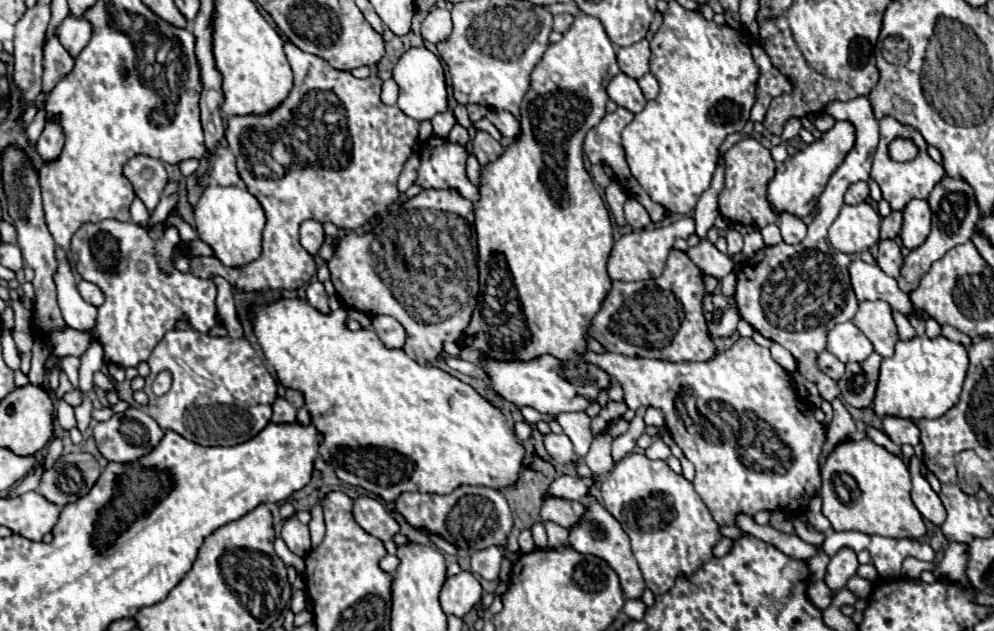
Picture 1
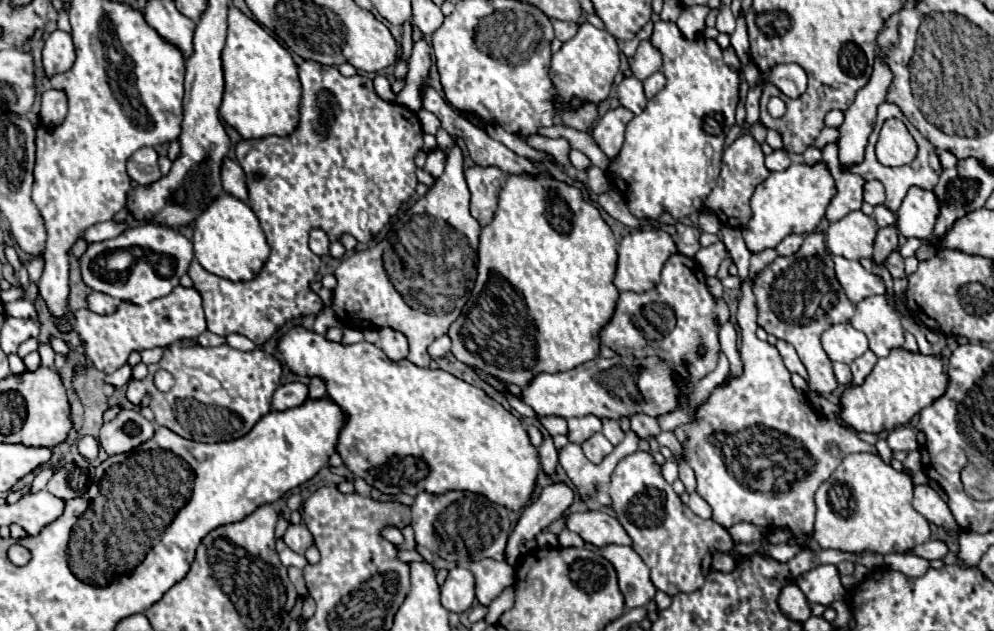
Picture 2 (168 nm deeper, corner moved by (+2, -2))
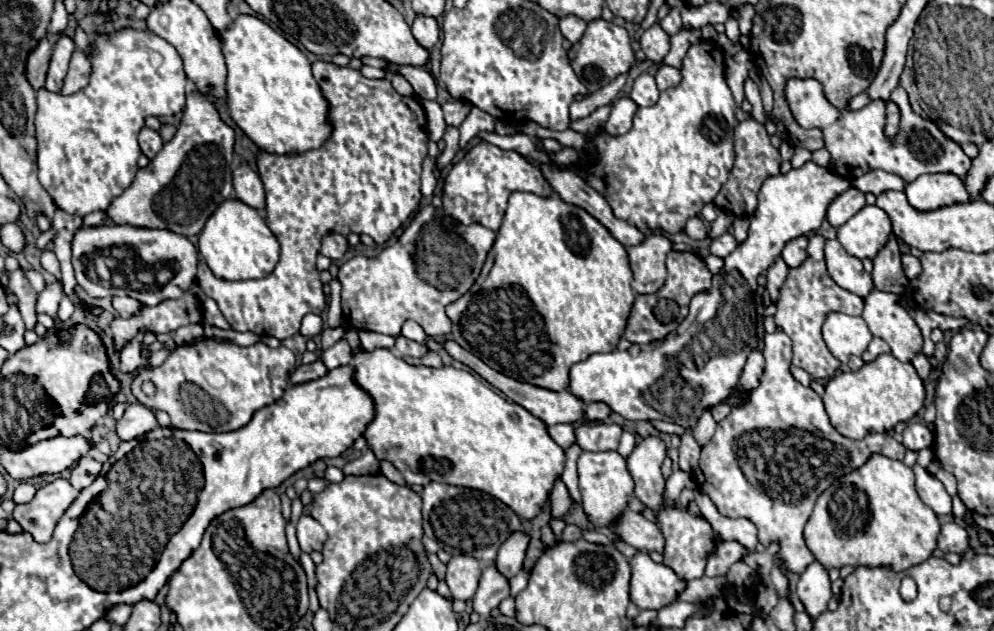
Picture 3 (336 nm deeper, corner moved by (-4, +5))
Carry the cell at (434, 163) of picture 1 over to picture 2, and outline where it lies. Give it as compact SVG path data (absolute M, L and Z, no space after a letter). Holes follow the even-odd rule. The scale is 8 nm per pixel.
M434 148L432 152L428 152L428 160L426 160L426 166L424 170L430 172L434 178L438 178L442 172L444 172L444 164L446 164L446 156L442 150Z

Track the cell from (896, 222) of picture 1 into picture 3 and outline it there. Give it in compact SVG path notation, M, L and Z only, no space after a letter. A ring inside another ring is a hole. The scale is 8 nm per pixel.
M894 235L888 237L888 243L880 249L880 253L874 257L874 269L872 279L876 289L890 291L890 293L904 293L908 287L908 279L902 271L900 263L900 249Z

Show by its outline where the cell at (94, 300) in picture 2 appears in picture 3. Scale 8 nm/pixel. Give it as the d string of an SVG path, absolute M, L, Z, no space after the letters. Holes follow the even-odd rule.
M112 297L112 305L118 311L118 315L122 315L122 317L130 317L130 315L134 315L142 307L132 297Z

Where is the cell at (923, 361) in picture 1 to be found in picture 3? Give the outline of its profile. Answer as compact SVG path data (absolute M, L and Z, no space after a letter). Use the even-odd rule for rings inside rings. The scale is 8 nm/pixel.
M892 353L878 355L858 371L838 373L826 385L822 397L830 423L848 439L862 439L868 433L892 431L896 423L910 421L926 399L926 387L912 363L898 361Z

